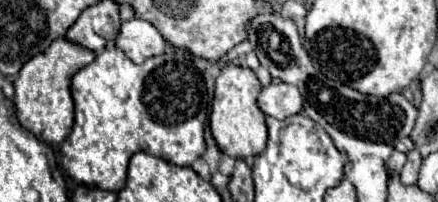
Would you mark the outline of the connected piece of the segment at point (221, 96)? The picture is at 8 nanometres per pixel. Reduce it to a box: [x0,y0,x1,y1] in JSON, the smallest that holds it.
[211,66,267,158]

